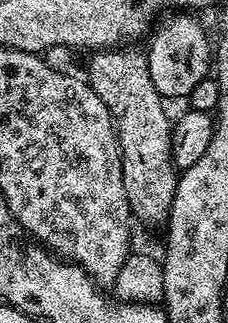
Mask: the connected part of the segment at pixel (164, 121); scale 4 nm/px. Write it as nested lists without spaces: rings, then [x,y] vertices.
[[[120,46],[96,51],[92,56],[95,57],[87,64],[85,79],[115,119],[121,174],[131,215],[136,221],[166,225],[179,181],[177,169],[171,161],[173,120],[163,109],[164,97],[160,96],[157,86],[153,86],[147,53],[139,46]]]

